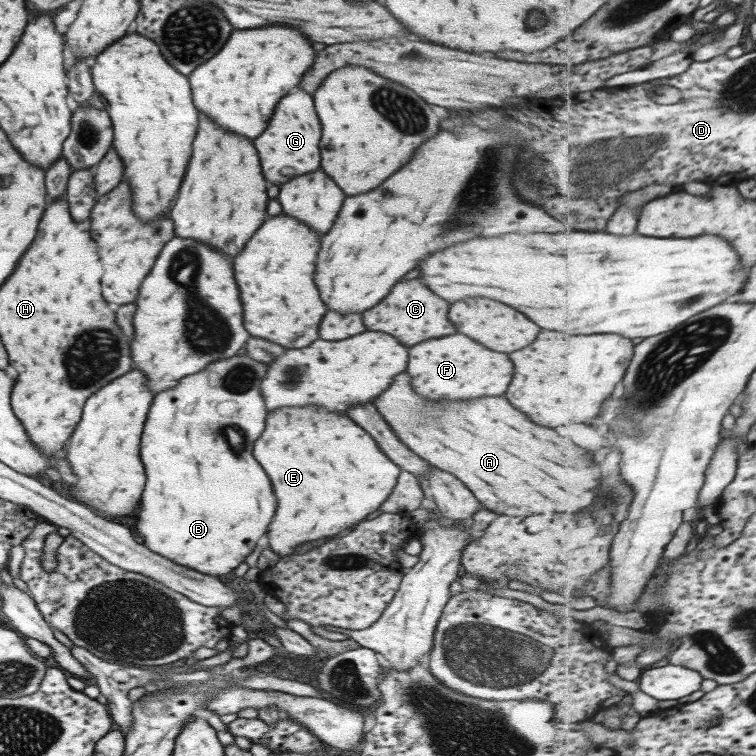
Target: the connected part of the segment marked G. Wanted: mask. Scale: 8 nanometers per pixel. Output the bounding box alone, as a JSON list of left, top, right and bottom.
[253,90,321,184]

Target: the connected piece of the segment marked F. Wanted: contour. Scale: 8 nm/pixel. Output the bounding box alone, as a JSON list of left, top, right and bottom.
[406,334,513,400]

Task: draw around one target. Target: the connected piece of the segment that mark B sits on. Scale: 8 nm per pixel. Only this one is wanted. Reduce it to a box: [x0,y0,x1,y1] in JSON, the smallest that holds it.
[130,353,275,582]

